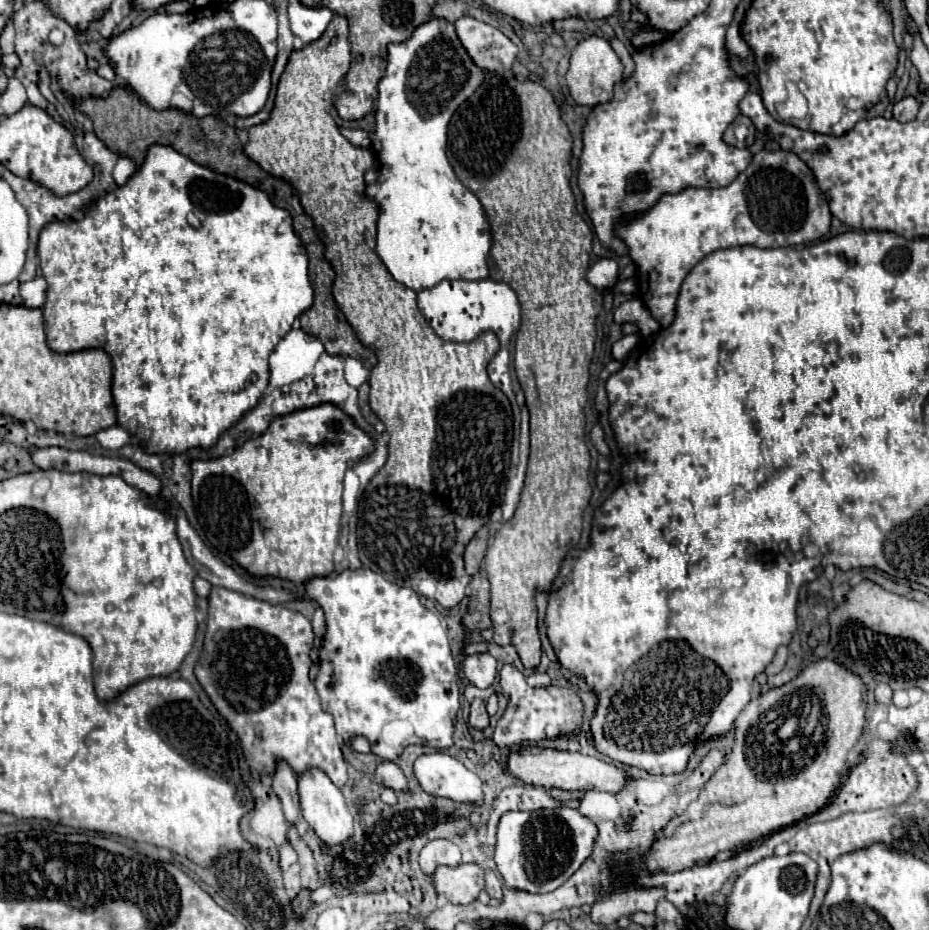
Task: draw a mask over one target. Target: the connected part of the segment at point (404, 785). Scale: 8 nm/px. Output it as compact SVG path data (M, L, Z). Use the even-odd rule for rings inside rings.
M382 761L376 769L376 781L384 787L390 787L394 791L408 791L408 781L402 773L402 769L392 761Z

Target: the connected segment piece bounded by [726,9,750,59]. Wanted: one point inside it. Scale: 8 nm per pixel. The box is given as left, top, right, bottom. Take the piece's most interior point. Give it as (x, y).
(735, 45)

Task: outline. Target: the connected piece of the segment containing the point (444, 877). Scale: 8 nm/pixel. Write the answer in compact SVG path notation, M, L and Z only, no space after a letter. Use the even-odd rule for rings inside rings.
M458 865L438 867L432 875L436 893L444 895L450 903L468 905L484 889L484 869L480 865Z

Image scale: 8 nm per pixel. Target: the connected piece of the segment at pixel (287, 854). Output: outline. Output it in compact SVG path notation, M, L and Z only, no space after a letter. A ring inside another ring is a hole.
M284 839L282 849L280 849L280 867L282 869L288 869L294 861L296 861L296 851L294 851L292 843L288 839Z

